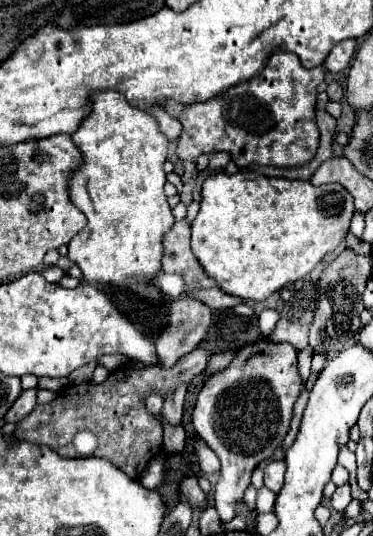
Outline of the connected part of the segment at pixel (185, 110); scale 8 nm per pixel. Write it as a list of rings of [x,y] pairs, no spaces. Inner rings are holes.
[[[276,51],[264,71],[248,81],[240,81],[234,87],[228,87],[224,93],[216,95],[214,99],[202,101],[202,103],[178,103],[178,101],[164,101],[162,107],[164,111],[168,111],[174,119],[178,119],[182,123],[182,133],[178,137],[178,147],[176,153],[182,161],[196,161],[200,155],[204,153],[220,153],[226,151],[230,153],[232,161],[238,167],[248,167],[252,163],[256,165],[272,165],[272,167],[300,167],[304,163],[308,163],[316,149],[318,149],[318,141],[320,141],[320,133],[316,127],[316,115],[314,115],[314,107],[316,107],[316,87],[324,81],[324,67],[314,67],[314,69],[306,69],[302,67],[300,59],[294,53],[286,53],[286,51]]]

